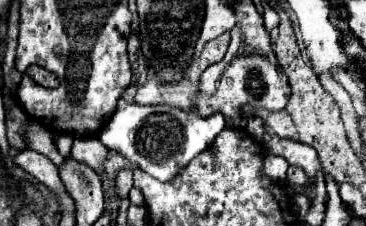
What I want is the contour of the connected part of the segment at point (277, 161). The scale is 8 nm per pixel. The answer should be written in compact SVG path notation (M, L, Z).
M267 154L265 156L265 166L263 166L263 174L271 176L271 180L277 180L277 182L283 182L285 180L285 172L289 168L289 162L281 156L273 156L273 154Z

